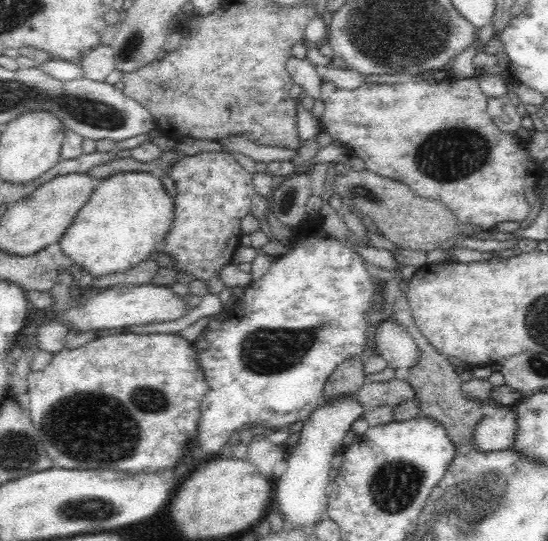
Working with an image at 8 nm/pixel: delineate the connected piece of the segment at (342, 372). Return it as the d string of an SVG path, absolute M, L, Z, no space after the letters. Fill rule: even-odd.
M360 357L342 361L342 365L334 369L334 375L330 375L326 383L322 405L334 405L336 401L358 397L362 385L366 383L366 377L368 375L364 373L364 361Z

